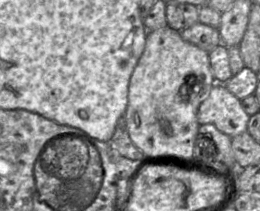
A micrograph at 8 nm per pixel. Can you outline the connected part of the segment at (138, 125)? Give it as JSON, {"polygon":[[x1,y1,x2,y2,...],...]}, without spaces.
{"polygon":[[169,26,148,31,144,51,131,74,128,104,123,116,123,122,134,145,144,155,167,156,184,161,195,160,195,146,200,126,197,118,198,109,216,83,208,52,185,41,179,31]]}

